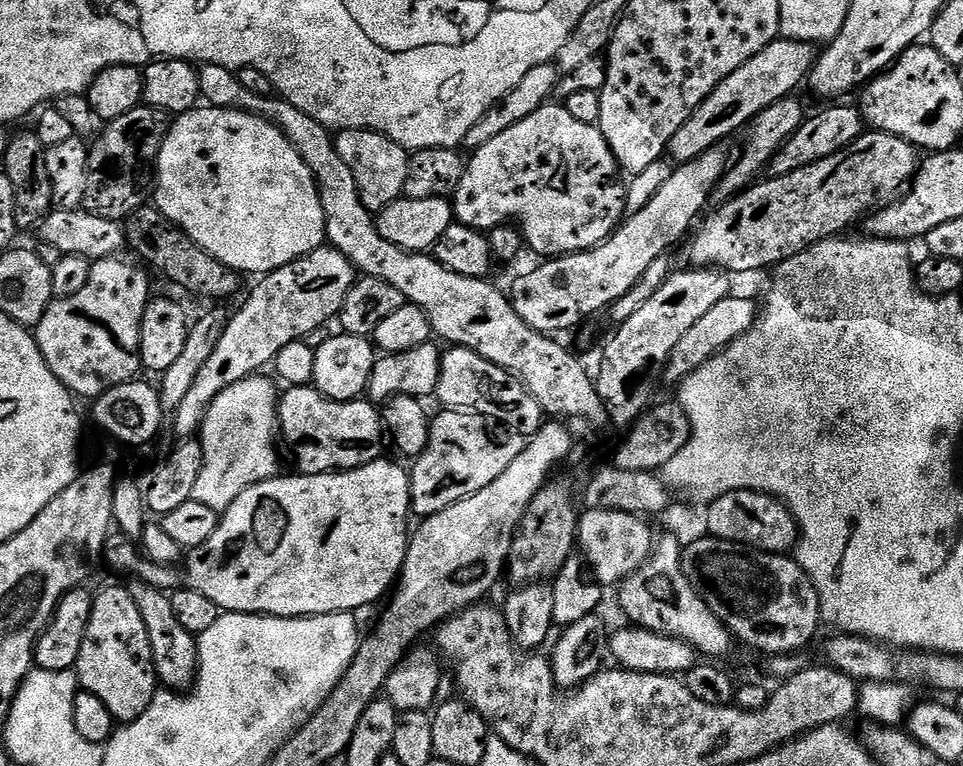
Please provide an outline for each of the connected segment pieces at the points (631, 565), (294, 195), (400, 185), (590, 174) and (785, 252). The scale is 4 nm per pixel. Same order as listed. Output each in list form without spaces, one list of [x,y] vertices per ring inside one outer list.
[[[597,508],[587,509],[579,517],[576,530],[578,548],[590,562],[600,584],[618,586],[648,560],[654,547],[654,535],[652,536],[647,523],[649,524],[647,519],[634,514]]]
[[[197,106],[171,121],[154,169],[154,204],[198,246],[236,272],[267,274],[325,243],[324,211],[310,166],[268,120],[236,108]]]
[[[345,128],[335,133],[334,139],[338,154],[342,154],[342,162],[346,162],[346,166],[350,166],[350,174],[354,174],[362,206],[366,206],[369,212],[380,212],[390,206],[390,202],[404,196],[409,149],[365,128]]]
[[[549,102],[543,104],[538,110],[534,110],[534,114],[530,114],[530,118],[522,118],[522,122],[514,122],[514,126],[510,126],[510,130],[502,130],[502,134],[498,134],[498,138],[490,138],[490,142],[475,149],[467,157],[462,182],[458,182],[458,190],[456,195],[451,197],[450,203],[455,223],[465,224],[477,230],[487,230],[499,224],[511,222],[519,228],[521,235],[524,236],[525,245],[529,249],[533,248],[540,255],[540,258],[555,258],[568,256],[572,252],[585,252],[588,248],[597,248],[603,240],[607,240],[620,227],[626,216],[624,211],[625,187],[626,180],[622,175],[620,163],[614,158],[612,147],[608,145],[606,138],[600,133],[599,127],[595,124],[576,121],[570,115],[570,110],[564,108],[563,103]]]
[[[865,131],[853,144],[830,158],[802,166],[802,170],[794,170],[794,174],[761,179],[740,195],[725,199],[724,205],[705,222],[689,244],[687,263],[694,268],[723,268],[729,274],[775,269],[777,264],[794,258],[794,254],[802,254],[818,242],[847,233],[844,231],[856,219],[859,221],[865,214],[895,200],[905,191],[917,167],[918,149],[909,140],[889,132]]]

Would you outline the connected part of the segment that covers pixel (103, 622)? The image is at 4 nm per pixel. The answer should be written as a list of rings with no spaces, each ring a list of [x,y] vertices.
[[[127,587],[104,588],[95,593],[90,622],[82,638],[82,650],[78,650],[74,671],[77,685],[101,700],[121,725],[142,718],[146,706],[150,706],[156,697],[158,681],[154,654],[150,650],[150,634],[146,634],[142,610],[138,610]]]

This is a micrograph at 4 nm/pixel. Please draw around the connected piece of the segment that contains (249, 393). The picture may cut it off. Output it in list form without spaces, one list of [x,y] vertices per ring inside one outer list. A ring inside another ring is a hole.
[[[267,375],[247,376],[245,380],[226,386],[214,398],[210,410],[204,416],[204,425],[198,433],[200,448],[204,451],[204,469],[194,486],[192,499],[210,506],[215,512],[223,513],[242,494],[243,490],[277,475],[276,440],[278,444],[278,391],[267,380]]]

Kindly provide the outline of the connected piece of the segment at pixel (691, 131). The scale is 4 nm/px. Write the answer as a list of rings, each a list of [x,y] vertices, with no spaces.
[[[778,38],[770,42],[746,66],[738,66],[730,78],[718,82],[714,91],[705,98],[682,122],[682,127],[676,131],[674,138],[670,138],[667,155],[677,165],[690,162],[706,150],[717,147],[727,136],[732,136],[736,131],[747,129],[755,121],[762,110],[766,110],[774,102],[789,99],[792,92],[799,84],[803,85],[813,66],[816,65],[818,48],[815,43],[806,40],[785,40]]]

